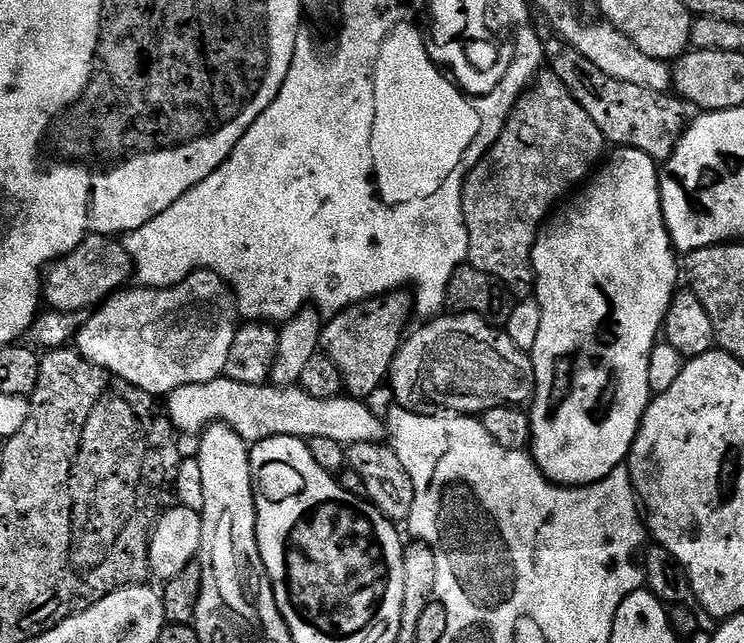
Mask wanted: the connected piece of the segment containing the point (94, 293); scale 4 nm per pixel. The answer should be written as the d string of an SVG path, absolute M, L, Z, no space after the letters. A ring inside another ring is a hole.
M87 236L70 254L48 265L42 276L42 296L51 311L84 314L121 291L133 276L132 259L119 239Z

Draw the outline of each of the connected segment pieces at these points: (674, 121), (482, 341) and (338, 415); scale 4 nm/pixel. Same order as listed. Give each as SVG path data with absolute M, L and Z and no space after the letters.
M555 43L547 45L547 67L552 75L562 82L562 86L570 90L578 106L582 106L582 110L586 110L586 114L594 118L594 126L602 130L609 145L642 150L642 154L657 162L672 157L686 127L685 101L668 92L655 92L639 88L630 82L618 82L602 74L602 70L598 70L598 66L590 62L590 58L582 58L575 54L560 56L566 52L565 45Z
M444 314L439 318L432 318L427 321L425 328L420 328L412 337L409 335L407 339L400 345L400 349L396 351L396 357L392 363L390 373L390 388L392 384L392 396L396 399L395 403L399 407L404 408L407 412L419 412L421 414L431 413L433 410L439 410L444 414L482 414L491 408L498 406L524 406L531 401L536 395L536 379L534 378L534 366L529 353L523 352L518 346L514 346L514 342L510 342L507 331L497 331L493 325L487 320L483 320L480 316L470 316L467 314Z
M227 378L205 384L182 386L168 393L166 411L177 433L203 433L210 424L225 424L233 428L249 445L272 436L334 438L345 446L358 442L380 442L386 436L386 424L368 409L363 400L341 394L330 398L310 398L299 386L269 386L243 384Z

